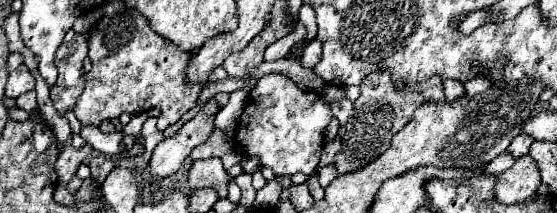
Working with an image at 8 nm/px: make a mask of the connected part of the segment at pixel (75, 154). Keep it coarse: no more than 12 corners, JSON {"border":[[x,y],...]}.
{"border":[[60,147],[56,173],[60,185],[66,185],[80,163],[92,155],[92,147]]}

